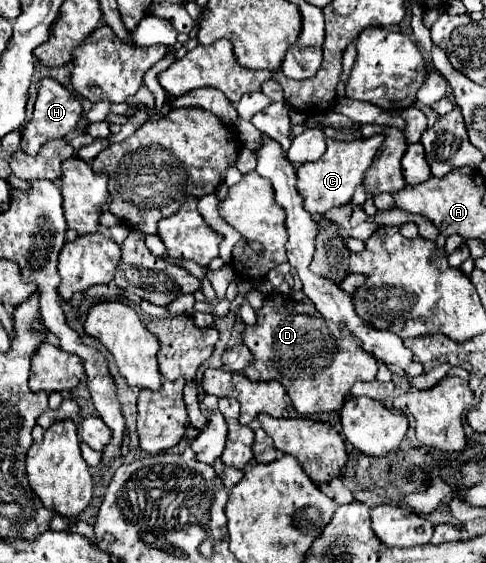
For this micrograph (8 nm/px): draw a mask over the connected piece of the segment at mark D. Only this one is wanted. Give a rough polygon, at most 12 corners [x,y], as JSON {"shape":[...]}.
{"shape":[[273,293],[245,327],[251,381],[297,413],[339,411],[377,361],[307,297]]}

